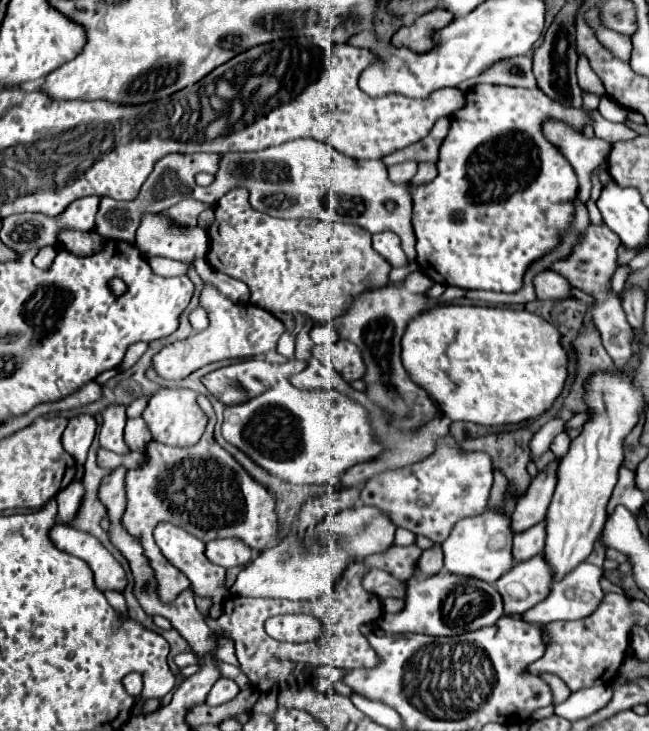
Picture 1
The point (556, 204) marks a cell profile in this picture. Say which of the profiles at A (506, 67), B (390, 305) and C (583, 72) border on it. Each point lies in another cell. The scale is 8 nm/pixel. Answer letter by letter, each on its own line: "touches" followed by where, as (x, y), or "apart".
A: touches (501, 85)
B: touches (426, 275)
C: touches (593, 94)

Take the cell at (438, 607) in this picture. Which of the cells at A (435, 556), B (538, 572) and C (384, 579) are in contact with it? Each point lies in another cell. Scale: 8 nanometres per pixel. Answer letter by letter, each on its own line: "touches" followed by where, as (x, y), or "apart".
A: touches (428, 576)
B: touches (501, 598)
C: touches (406, 590)

